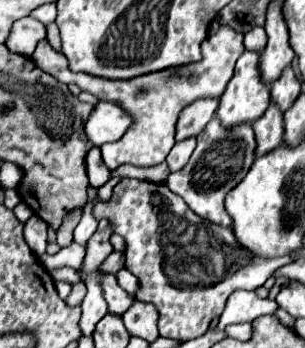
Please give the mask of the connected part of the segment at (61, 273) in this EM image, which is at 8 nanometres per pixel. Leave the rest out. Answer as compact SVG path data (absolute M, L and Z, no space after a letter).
M63 267L54 270L50 273L51 277L53 277L54 281L65 280L69 281L72 285L80 282L79 275L77 272L69 267Z

